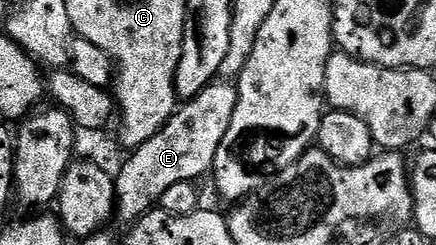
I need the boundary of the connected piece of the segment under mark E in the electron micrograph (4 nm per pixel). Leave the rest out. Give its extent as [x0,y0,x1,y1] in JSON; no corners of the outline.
[113,79,238,223]

